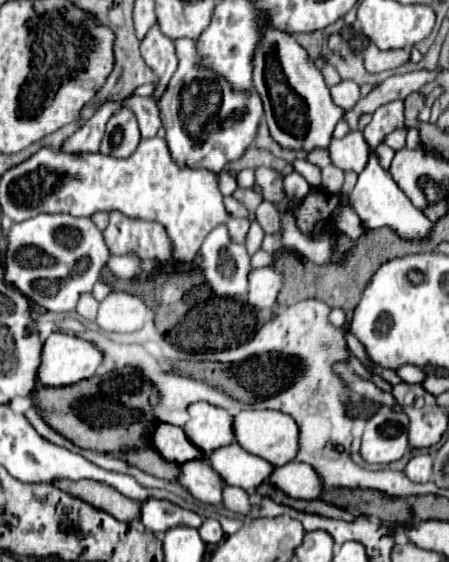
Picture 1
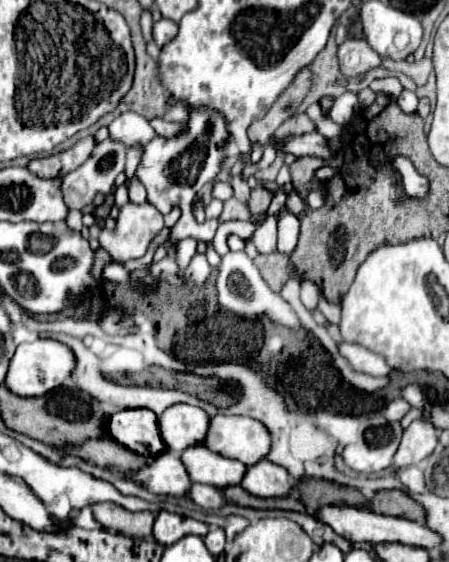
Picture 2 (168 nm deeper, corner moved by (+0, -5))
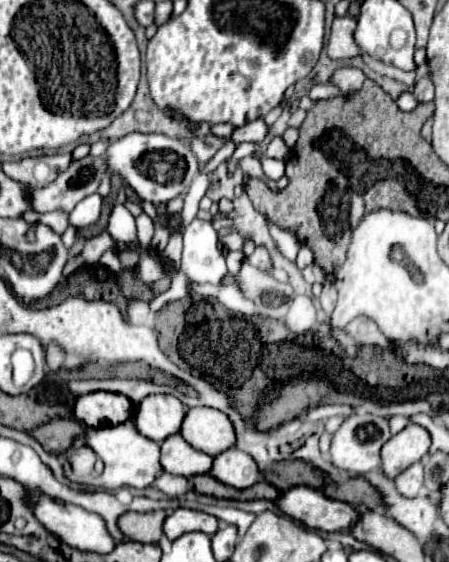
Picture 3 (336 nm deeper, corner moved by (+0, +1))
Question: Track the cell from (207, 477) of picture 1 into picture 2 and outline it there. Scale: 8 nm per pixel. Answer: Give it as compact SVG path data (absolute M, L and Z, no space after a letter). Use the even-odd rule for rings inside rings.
M164 451L164 455L156 455L156 459L146 459L140 469L124 471L122 477L136 483L138 487L144 485L154 495L180 497L192 485L180 455L172 451Z

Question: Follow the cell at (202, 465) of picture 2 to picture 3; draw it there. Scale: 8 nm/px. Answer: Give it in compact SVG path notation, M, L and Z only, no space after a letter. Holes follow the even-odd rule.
M182 435L168 437L168 441L162 441L160 447L162 447L160 463L164 465L166 473L196 477L196 475L206 475L212 469L214 457L194 449L188 441L184 441Z

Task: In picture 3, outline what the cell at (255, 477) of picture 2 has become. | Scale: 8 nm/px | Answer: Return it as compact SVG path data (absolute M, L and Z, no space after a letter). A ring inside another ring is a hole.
M236 447L228 449L228 453L220 453L214 457L210 475L236 489L248 489L260 481L260 469L256 461Z

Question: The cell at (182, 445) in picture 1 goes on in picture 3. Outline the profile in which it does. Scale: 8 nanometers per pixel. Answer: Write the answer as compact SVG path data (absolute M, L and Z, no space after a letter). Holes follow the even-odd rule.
M88 393L76 399L74 417L92 429L116 427L134 417L134 403L118 393Z

